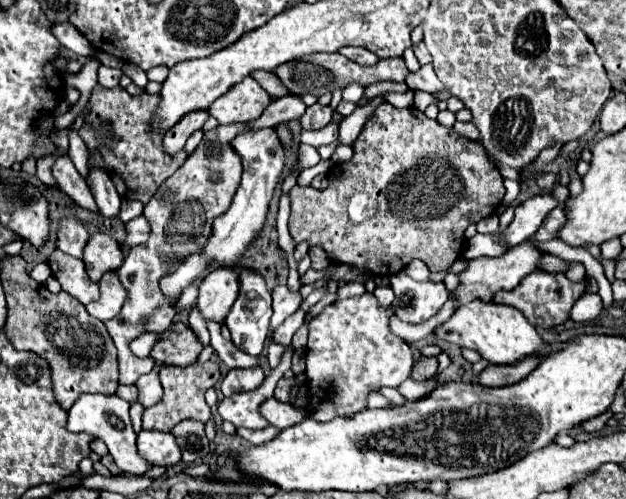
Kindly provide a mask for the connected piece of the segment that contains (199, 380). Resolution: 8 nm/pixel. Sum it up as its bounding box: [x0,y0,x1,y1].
[142,362,220,432]

